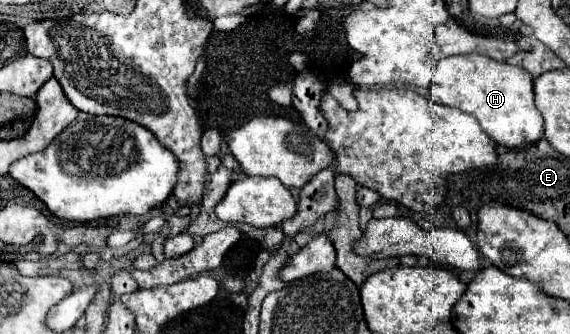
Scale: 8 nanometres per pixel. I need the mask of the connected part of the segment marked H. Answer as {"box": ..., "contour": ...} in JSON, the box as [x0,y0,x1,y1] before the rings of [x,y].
{"box":[429,53,543,149],"contour":[[[477,53],[453,55],[449,59],[441,59],[435,67],[429,91],[439,103],[475,115],[485,133],[499,145],[517,149],[543,137],[543,117],[533,99],[533,77],[521,67]]]}

